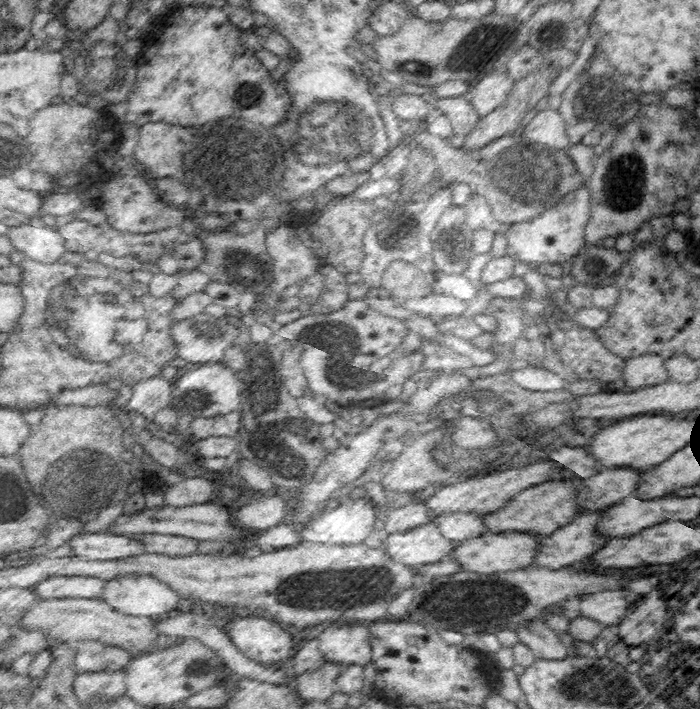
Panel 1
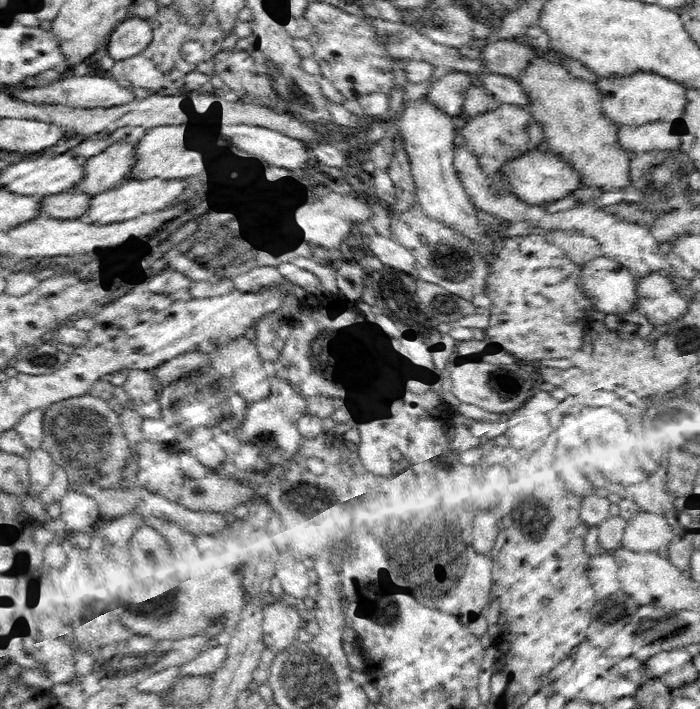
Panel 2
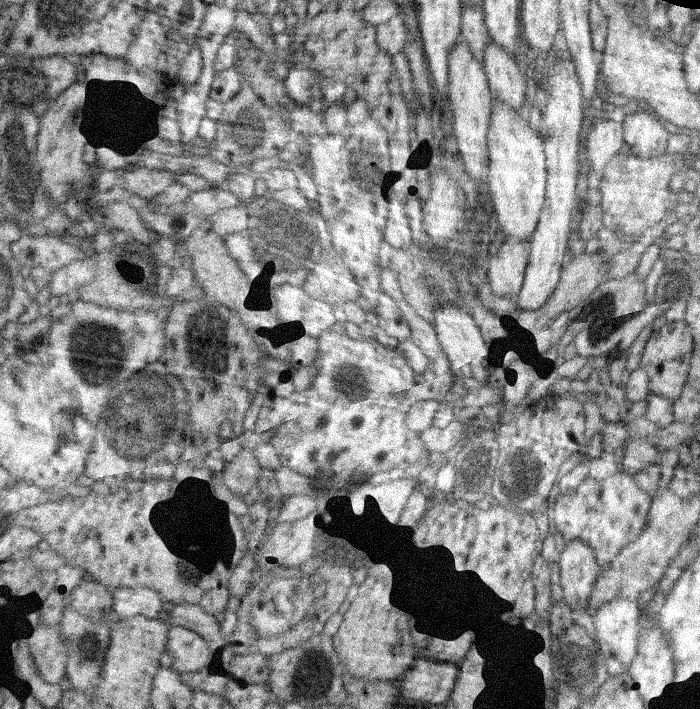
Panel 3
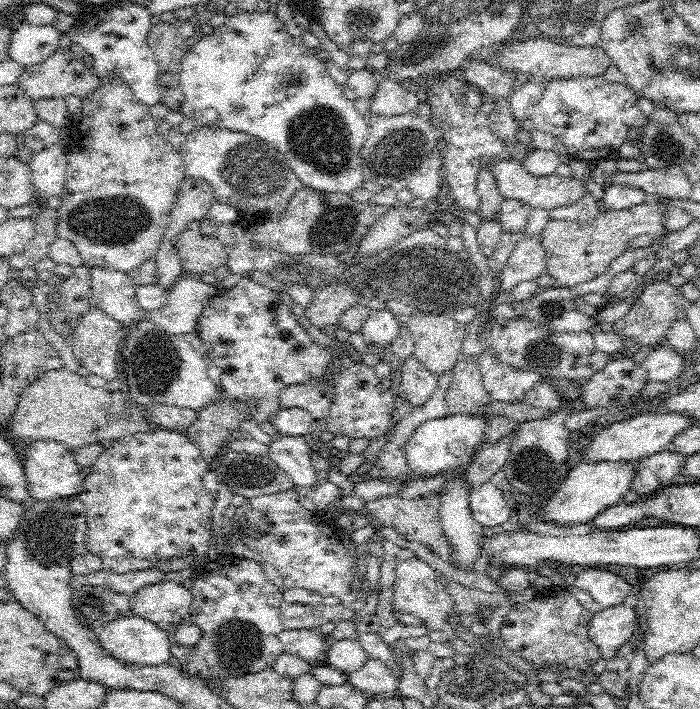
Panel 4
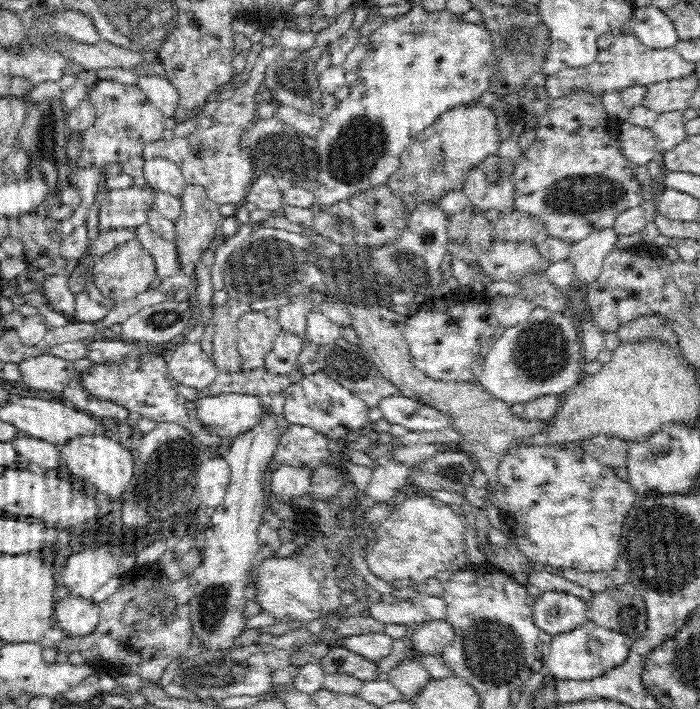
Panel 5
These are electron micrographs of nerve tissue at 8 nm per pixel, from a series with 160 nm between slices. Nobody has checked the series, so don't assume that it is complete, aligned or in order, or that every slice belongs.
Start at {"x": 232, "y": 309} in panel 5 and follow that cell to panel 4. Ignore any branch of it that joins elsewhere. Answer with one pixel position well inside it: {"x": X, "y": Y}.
{"x": 466, "y": 396}

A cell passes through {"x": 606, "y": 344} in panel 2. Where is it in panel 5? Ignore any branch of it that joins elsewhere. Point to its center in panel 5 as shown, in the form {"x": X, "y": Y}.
{"x": 641, "y": 385}

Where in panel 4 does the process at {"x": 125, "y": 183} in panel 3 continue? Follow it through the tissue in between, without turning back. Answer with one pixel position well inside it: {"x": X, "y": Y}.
{"x": 514, "y": 183}

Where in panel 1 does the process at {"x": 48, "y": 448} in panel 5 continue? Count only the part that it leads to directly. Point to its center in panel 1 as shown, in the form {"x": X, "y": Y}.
{"x": 577, "y": 542}

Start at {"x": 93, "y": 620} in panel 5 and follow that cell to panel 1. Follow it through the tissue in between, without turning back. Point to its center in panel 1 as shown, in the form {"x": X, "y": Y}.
{"x": 644, "y": 620}

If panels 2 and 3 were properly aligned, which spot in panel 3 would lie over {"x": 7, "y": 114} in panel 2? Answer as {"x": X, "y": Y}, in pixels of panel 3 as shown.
{"x": 560, "y": 2}

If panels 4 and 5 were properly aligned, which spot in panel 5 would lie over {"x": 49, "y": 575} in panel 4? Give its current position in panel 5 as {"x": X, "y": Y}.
{"x": 665, "y": 591}

